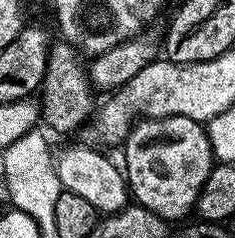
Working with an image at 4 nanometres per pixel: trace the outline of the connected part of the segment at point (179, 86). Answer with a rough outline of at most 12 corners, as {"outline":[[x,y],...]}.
{"outline":[[149,62],[98,106],[95,133],[124,144],[138,117],[207,123],[196,65]]}

